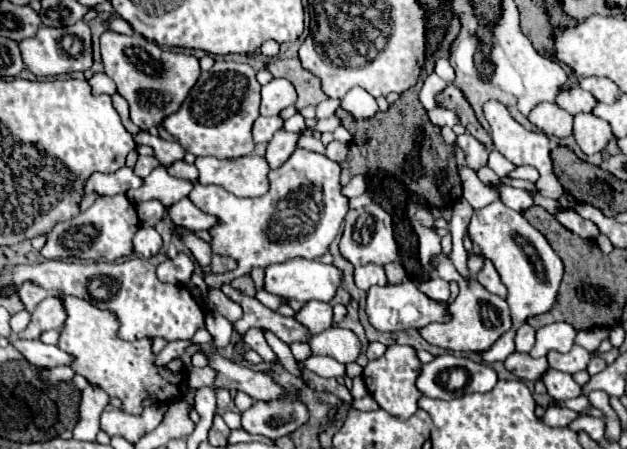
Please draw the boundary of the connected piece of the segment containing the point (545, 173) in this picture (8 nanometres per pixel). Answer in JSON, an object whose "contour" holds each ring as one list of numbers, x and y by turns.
{"contour":[[488,100,484,104,484,118,488,120,490,124,490,136,492,136,492,144,494,148,506,156,512,164,530,164,534,166,538,172,540,172,540,178,536,182,536,188,538,188,538,194,546,196,546,198,554,198,558,200,564,190,558,182,558,178,554,176,552,172,552,160,550,160,550,144,548,144,548,136,544,132,530,132,526,130,524,126,520,126,506,110,504,104,500,104,498,100]]}

